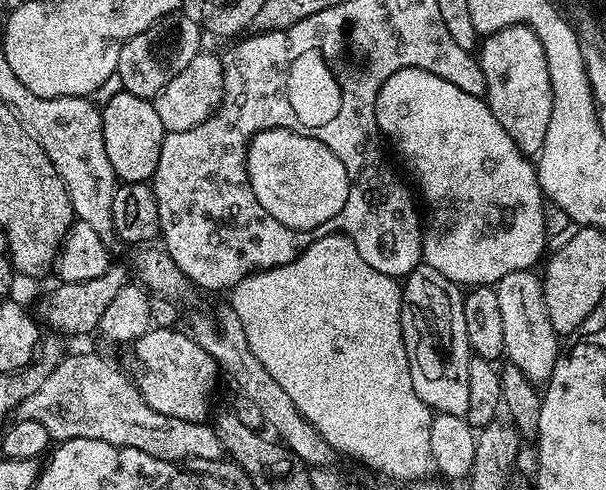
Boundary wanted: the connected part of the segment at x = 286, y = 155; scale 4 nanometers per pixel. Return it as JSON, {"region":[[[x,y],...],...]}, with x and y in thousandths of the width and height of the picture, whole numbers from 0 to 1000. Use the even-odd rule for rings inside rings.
{"region":[[[474,263],[424,271],[406,310],[406,347],[422,416],[469,463],[517,471],[561,439],[578,402],[568,333],[535,292]]]}

